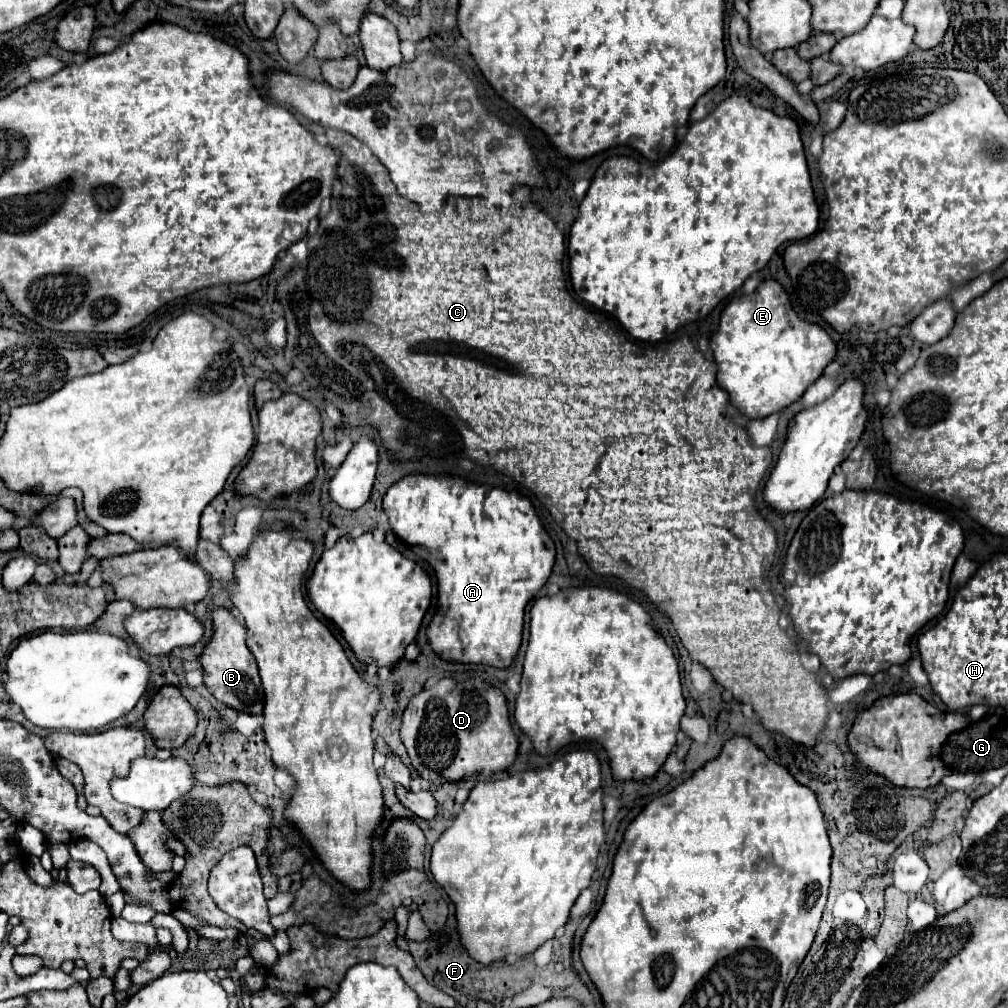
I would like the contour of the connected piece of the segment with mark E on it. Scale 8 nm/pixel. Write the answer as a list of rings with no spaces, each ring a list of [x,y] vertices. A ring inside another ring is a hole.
[[[765,280],[755,292],[737,296],[723,308],[719,330],[711,340],[711,350],[717,362],[719,386],[729,392],[731,402],[749,418],[765,418],[793,404],[823,374],[825,366],[837,354],[835,342],[819,324],[799,318],[787,290],[777,280]]]

